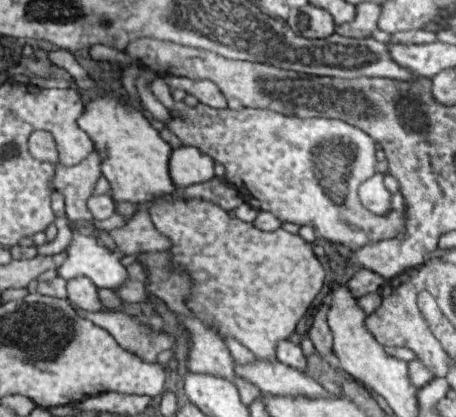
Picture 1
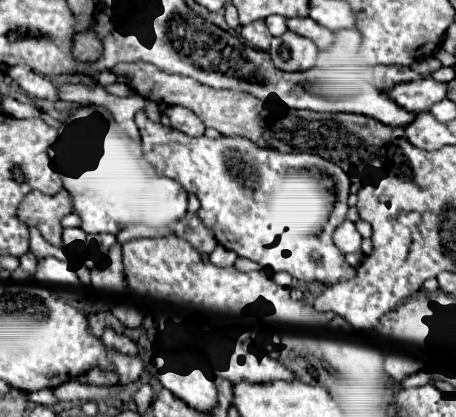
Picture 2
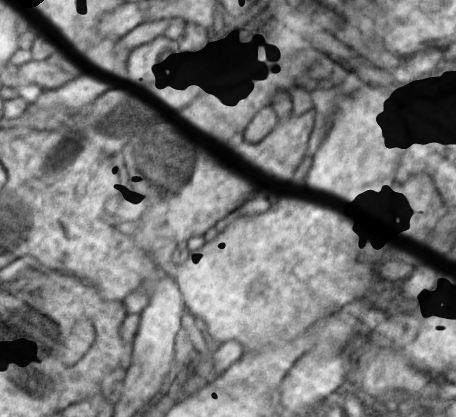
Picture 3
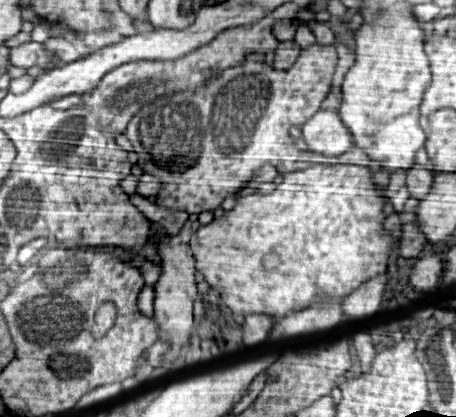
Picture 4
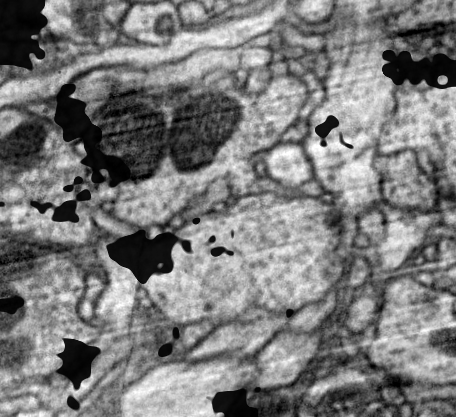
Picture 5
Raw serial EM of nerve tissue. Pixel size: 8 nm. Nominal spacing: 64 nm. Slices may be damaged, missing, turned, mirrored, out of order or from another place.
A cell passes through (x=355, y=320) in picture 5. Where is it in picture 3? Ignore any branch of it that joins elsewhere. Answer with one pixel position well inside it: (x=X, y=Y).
(x=419, y=283)

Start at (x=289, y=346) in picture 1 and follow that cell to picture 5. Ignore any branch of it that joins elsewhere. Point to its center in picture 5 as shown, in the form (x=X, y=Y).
(x=192, y=334)

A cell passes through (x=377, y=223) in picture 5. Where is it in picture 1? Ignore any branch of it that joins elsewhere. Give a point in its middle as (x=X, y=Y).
(x=101, y=207)

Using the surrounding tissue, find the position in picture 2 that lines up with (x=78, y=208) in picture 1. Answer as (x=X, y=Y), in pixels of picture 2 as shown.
(x=54, y=235)

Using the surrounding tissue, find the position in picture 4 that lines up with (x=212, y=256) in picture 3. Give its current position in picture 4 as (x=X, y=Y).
(x=223, y=228)

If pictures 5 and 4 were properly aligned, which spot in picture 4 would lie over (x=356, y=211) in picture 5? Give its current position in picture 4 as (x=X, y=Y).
(x=403, y=176)

